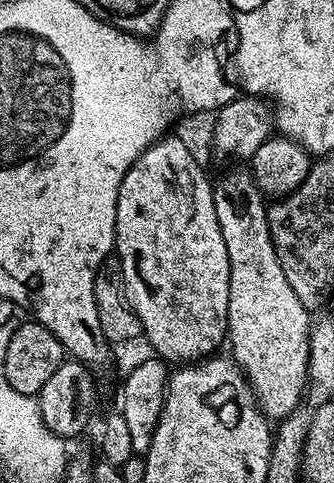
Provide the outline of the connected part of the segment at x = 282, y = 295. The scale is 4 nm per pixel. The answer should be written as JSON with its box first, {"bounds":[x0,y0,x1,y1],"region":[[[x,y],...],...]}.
{"bounds":[213,171,313,422],"region":[[[250,171],[227,172],[219,181],[216,179],[213,184],[213,202],[217,210],[217,222],[221,226],[221,238],[225,238],[225,250],[229,250],[229,352],[246,376],[260,411],[278,422],[294,412],[305,400],[313,316],[307,313],[308,305],[305,301],[293,294],[293,286],[289,286],[289,278],[285,278],[285,270],[281,270],[281,262],[277,262],[277,250],[273,250],[273,238],[267,221],[269,204],[255,185]]]}

